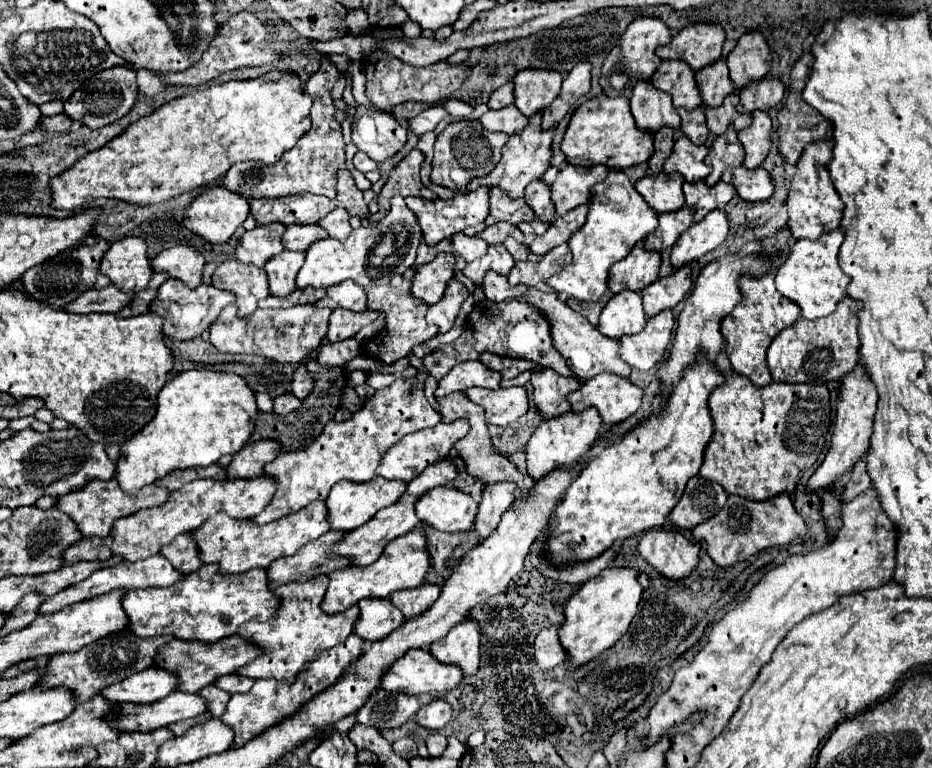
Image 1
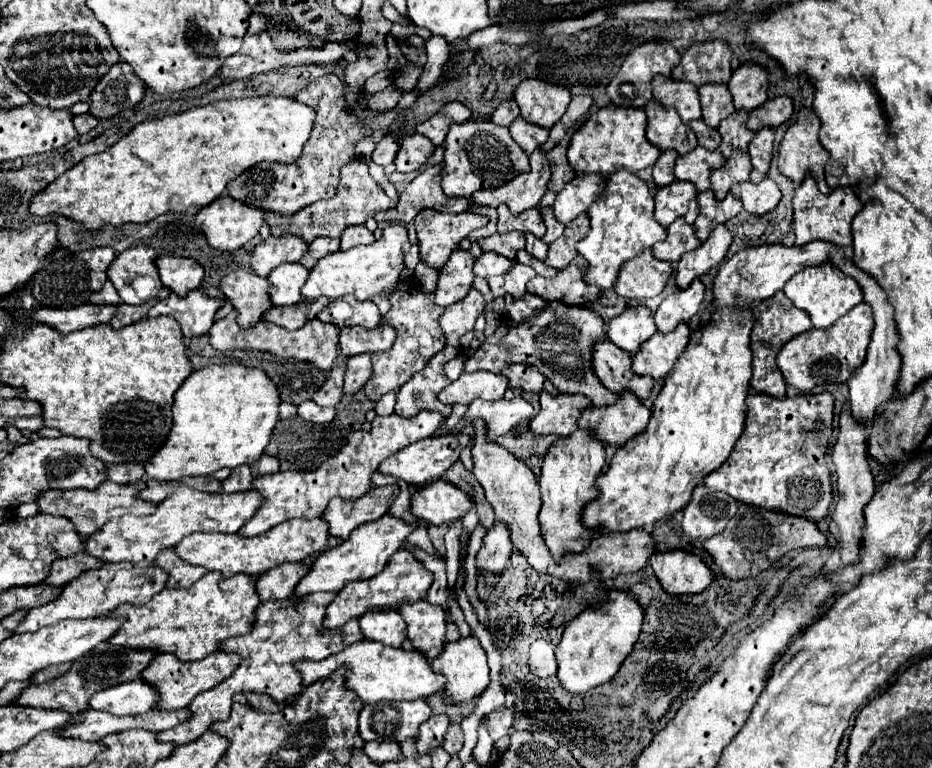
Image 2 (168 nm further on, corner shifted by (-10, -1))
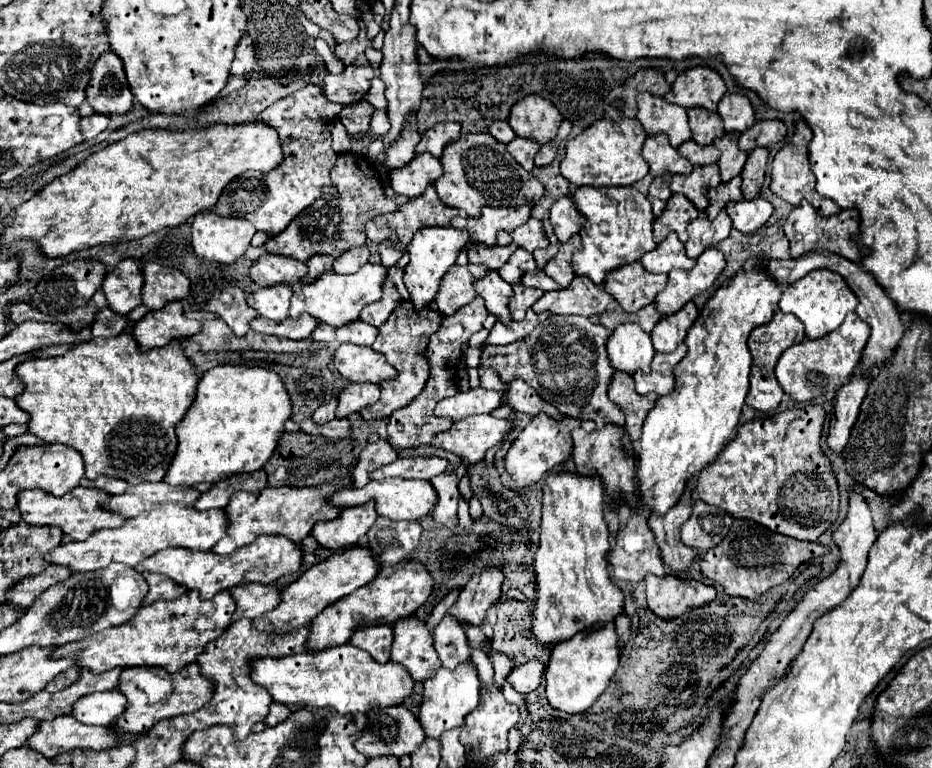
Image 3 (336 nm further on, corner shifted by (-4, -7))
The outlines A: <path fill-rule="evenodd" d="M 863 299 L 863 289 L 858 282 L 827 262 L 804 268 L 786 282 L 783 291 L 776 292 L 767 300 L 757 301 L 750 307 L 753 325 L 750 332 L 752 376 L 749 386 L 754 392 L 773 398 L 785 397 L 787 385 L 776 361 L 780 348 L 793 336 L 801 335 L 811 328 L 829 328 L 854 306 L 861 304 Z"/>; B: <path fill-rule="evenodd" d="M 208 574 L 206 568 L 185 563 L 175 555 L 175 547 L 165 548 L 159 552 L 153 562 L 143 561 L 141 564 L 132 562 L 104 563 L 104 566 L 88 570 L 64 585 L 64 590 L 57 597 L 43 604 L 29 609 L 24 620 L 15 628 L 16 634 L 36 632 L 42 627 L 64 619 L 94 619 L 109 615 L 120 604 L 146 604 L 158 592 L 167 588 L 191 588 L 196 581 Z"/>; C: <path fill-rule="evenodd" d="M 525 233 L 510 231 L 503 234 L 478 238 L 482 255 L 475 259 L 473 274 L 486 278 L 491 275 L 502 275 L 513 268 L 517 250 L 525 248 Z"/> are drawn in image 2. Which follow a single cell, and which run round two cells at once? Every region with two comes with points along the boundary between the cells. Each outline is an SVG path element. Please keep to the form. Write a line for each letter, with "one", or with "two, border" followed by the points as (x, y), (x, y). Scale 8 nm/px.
A: two, border (783, 291), (785, 296), (796, 307), (799, 307), (806, 313), (813, 327)
B: two, border (152, 562), (156, 563), (166, 573), (167, 587)
C: two, border (483, 251), (494, 251), (513, 261)

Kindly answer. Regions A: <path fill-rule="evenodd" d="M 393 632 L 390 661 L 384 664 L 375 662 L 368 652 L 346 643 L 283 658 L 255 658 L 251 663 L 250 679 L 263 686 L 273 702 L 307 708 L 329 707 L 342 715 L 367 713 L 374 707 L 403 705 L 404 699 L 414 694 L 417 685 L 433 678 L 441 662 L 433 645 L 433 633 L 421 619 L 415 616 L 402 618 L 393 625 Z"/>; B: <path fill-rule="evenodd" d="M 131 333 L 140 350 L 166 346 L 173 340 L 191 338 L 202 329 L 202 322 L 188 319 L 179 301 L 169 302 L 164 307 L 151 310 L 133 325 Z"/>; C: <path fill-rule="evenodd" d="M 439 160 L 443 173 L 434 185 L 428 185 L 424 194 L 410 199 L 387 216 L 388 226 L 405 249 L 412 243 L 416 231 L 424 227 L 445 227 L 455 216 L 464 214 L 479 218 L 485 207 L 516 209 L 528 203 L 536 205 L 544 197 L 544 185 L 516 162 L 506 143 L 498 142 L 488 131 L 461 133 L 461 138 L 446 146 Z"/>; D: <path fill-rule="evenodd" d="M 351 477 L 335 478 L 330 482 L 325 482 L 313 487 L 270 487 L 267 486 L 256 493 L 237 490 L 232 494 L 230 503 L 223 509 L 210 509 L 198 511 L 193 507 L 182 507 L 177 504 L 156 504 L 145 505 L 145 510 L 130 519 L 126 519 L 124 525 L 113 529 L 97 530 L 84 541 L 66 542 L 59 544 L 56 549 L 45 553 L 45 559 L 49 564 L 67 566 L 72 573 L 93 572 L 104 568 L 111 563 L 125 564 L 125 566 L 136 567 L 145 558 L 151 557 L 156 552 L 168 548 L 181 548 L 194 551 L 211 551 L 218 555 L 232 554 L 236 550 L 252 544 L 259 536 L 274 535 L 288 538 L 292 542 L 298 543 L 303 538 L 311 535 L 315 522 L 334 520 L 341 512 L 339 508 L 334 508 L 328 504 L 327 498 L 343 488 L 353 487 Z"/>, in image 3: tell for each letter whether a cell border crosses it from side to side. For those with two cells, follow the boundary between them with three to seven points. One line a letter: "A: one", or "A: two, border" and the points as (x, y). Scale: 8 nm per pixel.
A: two, border (390, 661), (399, 663), (417, 684)
B: one
C: two, border (433, 185), (437, 196), (445, 205), (456, 207), (464, 213)
D: two, border (223, 508), (227, 520), (226, 532), (211, 550)

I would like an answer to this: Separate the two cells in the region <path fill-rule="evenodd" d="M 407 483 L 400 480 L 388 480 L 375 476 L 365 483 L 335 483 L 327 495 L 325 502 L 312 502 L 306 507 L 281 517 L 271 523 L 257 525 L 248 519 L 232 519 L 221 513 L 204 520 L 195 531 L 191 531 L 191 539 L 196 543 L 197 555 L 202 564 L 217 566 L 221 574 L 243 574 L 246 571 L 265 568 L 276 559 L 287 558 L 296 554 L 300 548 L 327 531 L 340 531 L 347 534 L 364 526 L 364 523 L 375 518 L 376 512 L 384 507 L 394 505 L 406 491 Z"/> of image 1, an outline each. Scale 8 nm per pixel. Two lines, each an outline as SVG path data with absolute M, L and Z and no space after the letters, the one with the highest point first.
M375 476L365 483L339 482L335 483L325 499L327 508L327 521L329 528L333 531L340 531L347 534L364 526L364 523L375 518L376 512L384 507L394 505L399 497L406 491L407 483L400 480L388 480Z
M312 502L297 513L264 525L248 519L232 519L225 513L216 514L191 531L190 537L196 543L202 564L217 566L221 574L243 574L255 569L265 570L276 559L296 554L330 530L325 502Z

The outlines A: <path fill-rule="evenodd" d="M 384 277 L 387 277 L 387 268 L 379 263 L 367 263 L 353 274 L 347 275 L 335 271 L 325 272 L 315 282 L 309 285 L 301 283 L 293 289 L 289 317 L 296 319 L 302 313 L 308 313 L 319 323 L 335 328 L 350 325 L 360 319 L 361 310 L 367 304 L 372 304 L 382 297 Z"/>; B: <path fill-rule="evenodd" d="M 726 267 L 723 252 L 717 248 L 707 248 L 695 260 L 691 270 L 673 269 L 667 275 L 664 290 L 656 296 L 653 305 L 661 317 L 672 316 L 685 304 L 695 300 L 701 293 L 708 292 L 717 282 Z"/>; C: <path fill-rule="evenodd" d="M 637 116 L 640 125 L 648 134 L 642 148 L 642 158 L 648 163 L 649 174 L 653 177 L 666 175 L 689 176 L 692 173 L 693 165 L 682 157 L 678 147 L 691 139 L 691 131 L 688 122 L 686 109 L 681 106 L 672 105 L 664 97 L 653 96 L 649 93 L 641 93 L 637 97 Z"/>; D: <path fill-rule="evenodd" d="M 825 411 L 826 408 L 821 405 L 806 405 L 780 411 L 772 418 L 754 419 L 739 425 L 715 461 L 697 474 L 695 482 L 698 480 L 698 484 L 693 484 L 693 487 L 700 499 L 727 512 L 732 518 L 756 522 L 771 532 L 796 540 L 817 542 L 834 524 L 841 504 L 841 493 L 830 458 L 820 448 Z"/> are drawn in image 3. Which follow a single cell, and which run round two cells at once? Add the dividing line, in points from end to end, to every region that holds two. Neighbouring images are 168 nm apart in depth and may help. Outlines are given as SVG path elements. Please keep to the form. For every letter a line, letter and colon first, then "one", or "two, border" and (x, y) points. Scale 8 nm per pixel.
A: one
B: one
C: two, border (648, 136), (662, 133), (677, 148)
D: one

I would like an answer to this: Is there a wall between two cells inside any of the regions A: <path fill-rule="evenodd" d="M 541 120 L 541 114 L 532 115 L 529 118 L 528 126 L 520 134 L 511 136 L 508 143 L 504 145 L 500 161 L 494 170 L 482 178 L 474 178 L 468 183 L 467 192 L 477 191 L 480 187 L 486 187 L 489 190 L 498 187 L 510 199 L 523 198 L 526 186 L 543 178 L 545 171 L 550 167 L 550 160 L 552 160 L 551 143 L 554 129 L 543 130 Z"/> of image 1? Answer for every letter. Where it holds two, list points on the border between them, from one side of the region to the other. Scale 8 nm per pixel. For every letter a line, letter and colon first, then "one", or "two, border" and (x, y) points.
A: one

